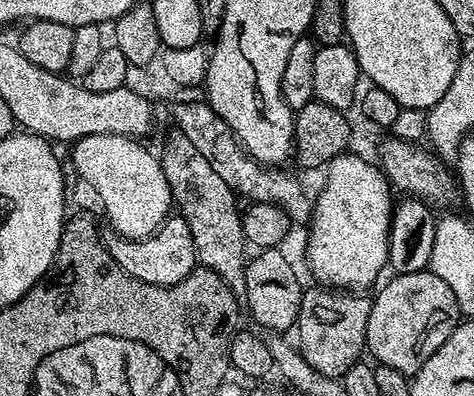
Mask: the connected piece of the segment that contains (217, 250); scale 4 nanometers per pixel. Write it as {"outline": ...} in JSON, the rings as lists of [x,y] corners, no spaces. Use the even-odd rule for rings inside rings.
{"outline":[[[174,132],[170,137],[163,153],[161,152],[161,162],[172,200],[191,229],[196,260],[202,266],[219,273],[238,304],[245,304],[247,259],[242,255],[247,244],[242,233],[239,207],[237,211],[236,194],[181,132]]]}

